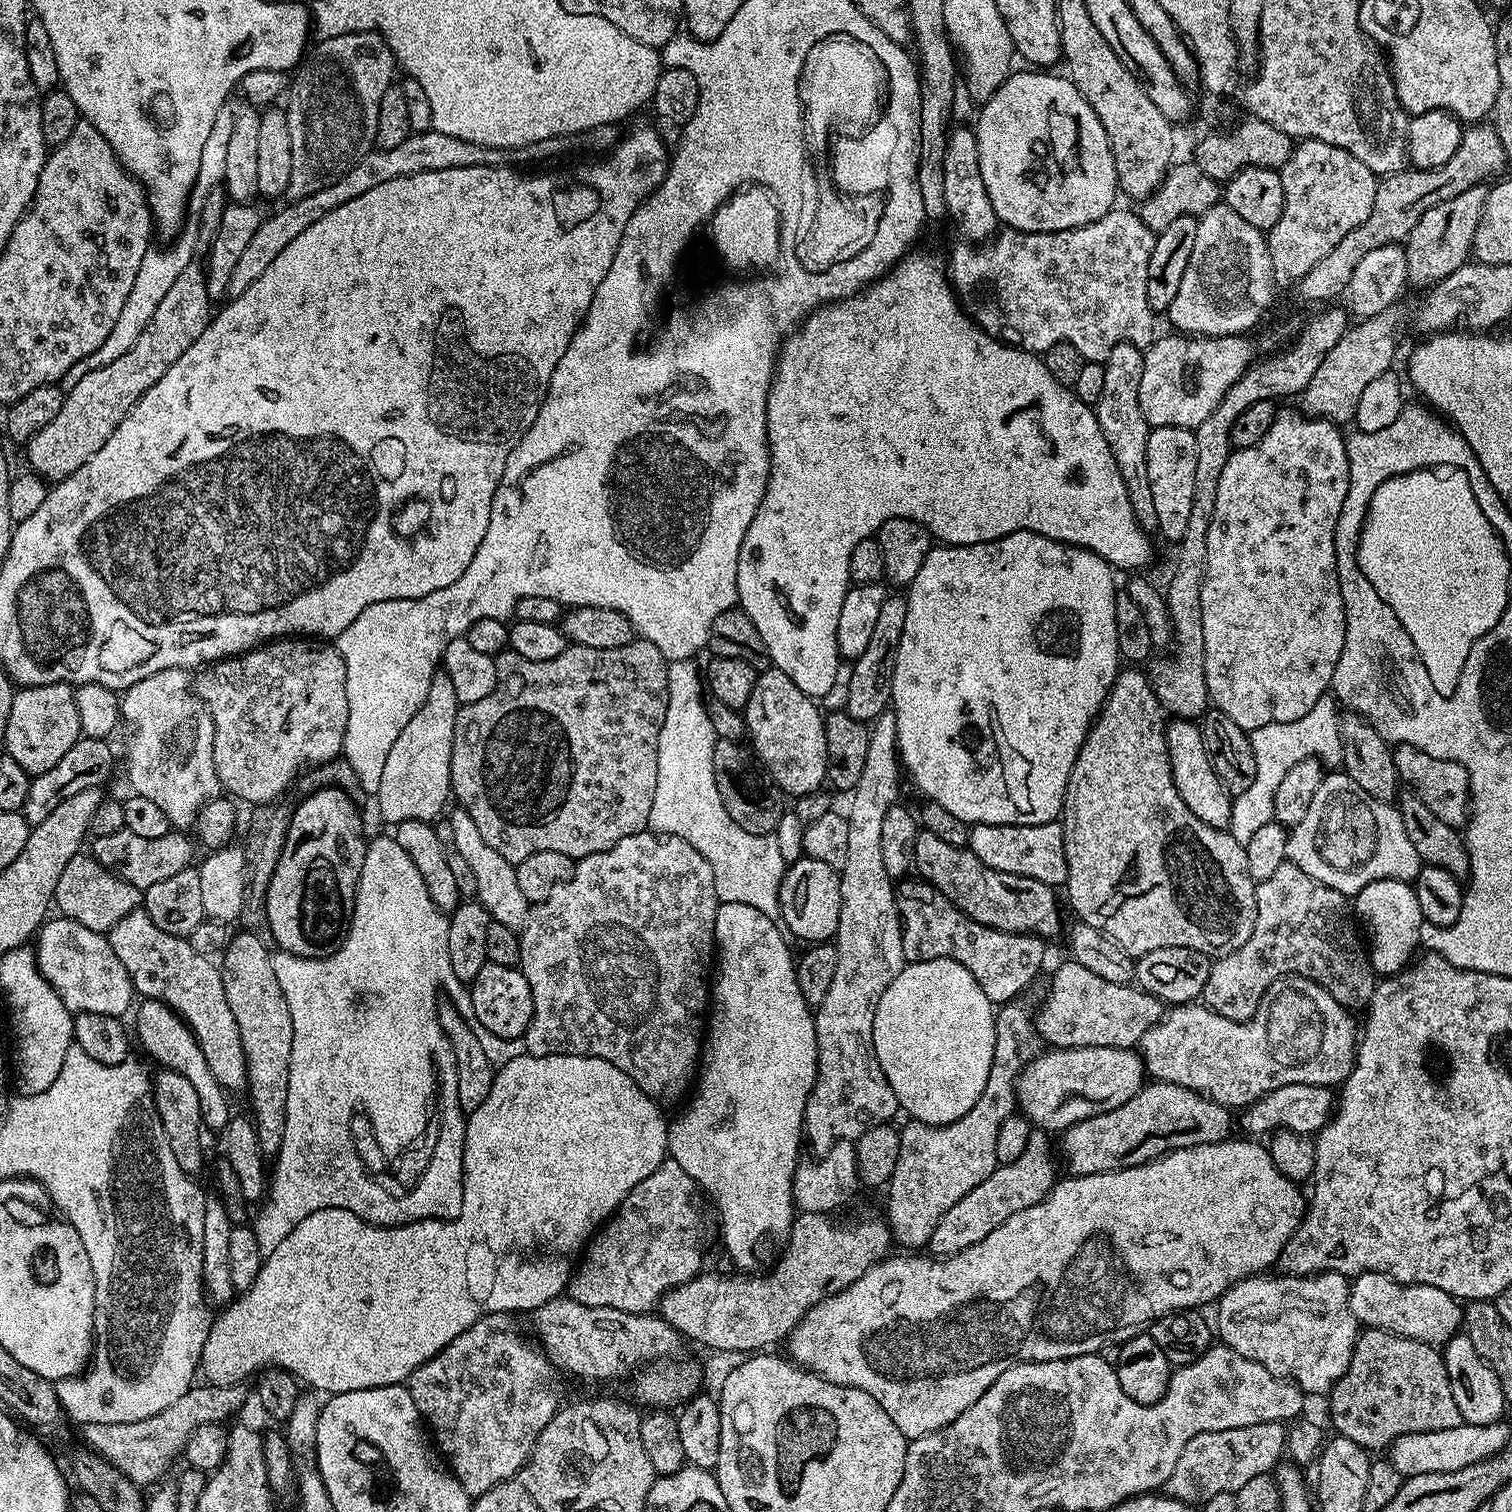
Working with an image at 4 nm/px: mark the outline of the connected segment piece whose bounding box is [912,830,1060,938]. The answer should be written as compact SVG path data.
M923 830L916 833L912 863L915 871L920 871L921 873L917 873L927 883L934 885L955 908L962 910L962 914L974 918L974 922L982 926L990 926L994 930L1003 932L1035 934L1041 938L1056 936L1060 932L1060 904L1056 901L1057 889L1051 884L1018 874L1006 874L1002 870L994 870L983 864L968 847L950 846L947 842L940 841L936 835Z

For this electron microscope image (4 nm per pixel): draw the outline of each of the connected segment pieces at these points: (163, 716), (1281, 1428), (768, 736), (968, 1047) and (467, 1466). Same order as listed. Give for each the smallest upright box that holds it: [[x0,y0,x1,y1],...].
[[120,668,222,829],[1167,1422,1286,1506],[742,666,826,798],[874,958,996,1124],[406,1312,562,1498]]

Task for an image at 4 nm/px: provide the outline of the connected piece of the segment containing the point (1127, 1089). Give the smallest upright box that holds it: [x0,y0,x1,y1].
[1016,1046,1146,1133]

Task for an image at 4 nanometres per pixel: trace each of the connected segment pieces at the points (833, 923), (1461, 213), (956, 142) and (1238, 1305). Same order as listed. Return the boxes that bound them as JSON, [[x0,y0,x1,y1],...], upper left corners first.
[[780,858,842,942],[1402,184,1488,290],[943,127,999,244],[1215,1272,1358,1397]]

